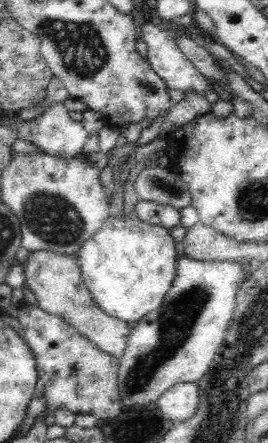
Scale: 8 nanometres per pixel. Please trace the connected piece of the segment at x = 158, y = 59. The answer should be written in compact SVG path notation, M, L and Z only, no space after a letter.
M151 22L142 25L143 39L147 44L148 62L160 78L170 87L181 92L196 92L206 96L207 92L217 88L218 83L202 73L196 64L190 61L183 50L171 38L171 33L161 30Z

